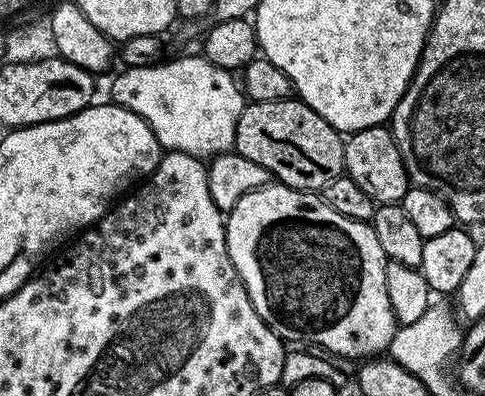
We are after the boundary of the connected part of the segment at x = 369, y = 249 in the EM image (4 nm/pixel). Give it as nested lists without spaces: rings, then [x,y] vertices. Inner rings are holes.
[[[273,181],[268,187],[260,187],[239,197],[239,205],[235,205],[235,209],[227,212],[225,236],[227,237],[227,253],[235,265],[237,276],[241,278],[241,284],[245,286],[251,297],[251,305],[255,305],[255,313],[259,313],[259,317],[263,317],[266,325],[280,339],[293,345],[318,343],[323,350],[330,351],[333,355],[346,355],[349,359],[357,359],[356,361],[364,360],[366,357],[377,357],[388,352],[399,324],[393,315],[391,301],[387,297],[387,285],[385,284],[387,260],[383,253],[383,245],[379,245],[379,237],[375,237],[373,228],[368,222],[361,222],[336,212],[320,194],[311,191],[296,191],[293,187],[286,187],[284,183]]]

